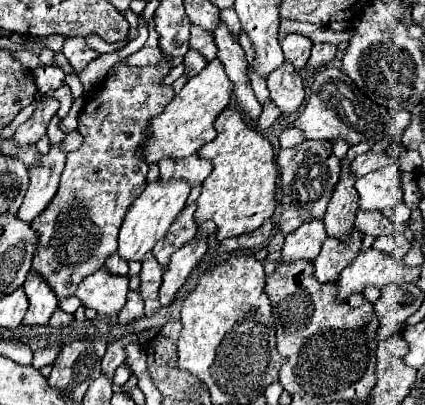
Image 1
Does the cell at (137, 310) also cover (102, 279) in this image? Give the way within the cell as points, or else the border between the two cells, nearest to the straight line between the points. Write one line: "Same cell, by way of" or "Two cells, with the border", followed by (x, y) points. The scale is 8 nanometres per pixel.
Two cells, with the border (116, 318), (116, 316), (119, 314), (119, 311), (121, 311), (123, 305), (126, 303), (127, 295), (129, 294), (130, 290)

